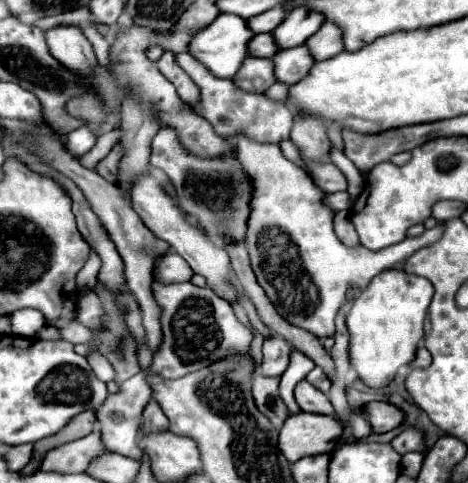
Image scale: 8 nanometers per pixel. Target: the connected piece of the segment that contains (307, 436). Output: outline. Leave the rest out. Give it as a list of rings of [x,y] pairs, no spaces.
[[[291,414],[279,430],[279,450],[293,464],[305,456],[331,452],[341,432],[343,426],[331,416]]]

